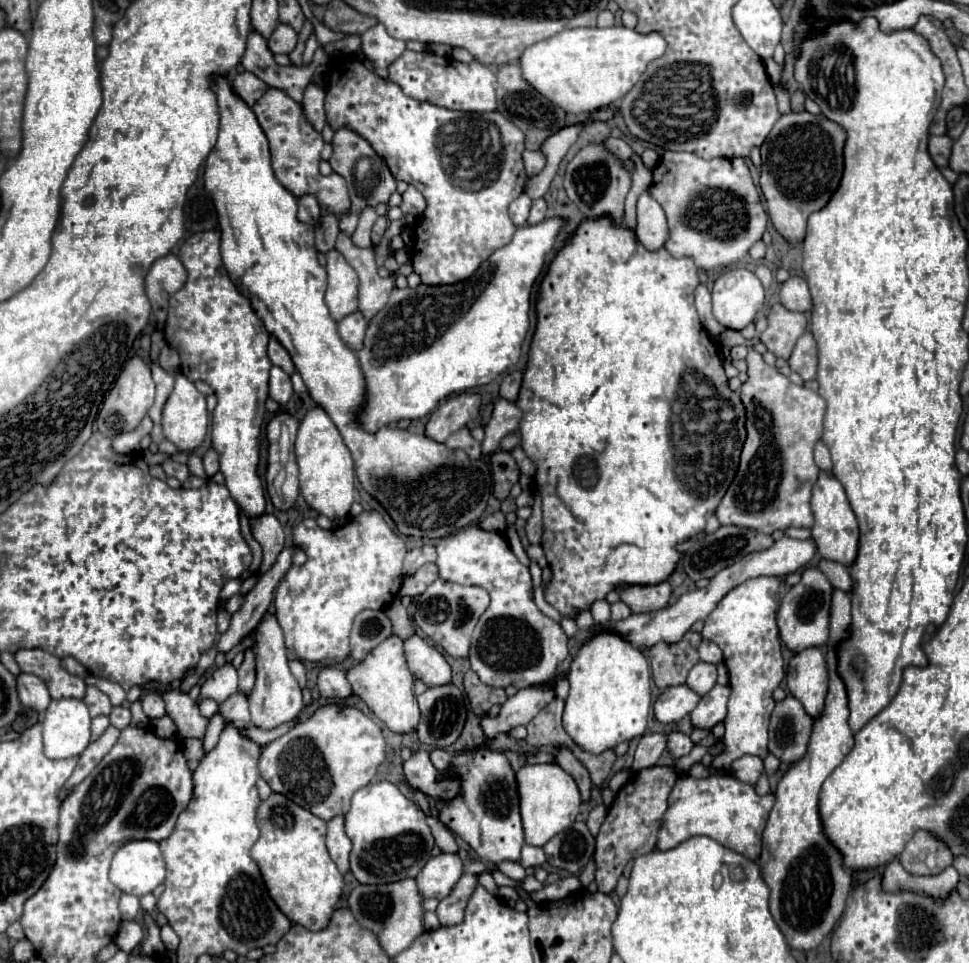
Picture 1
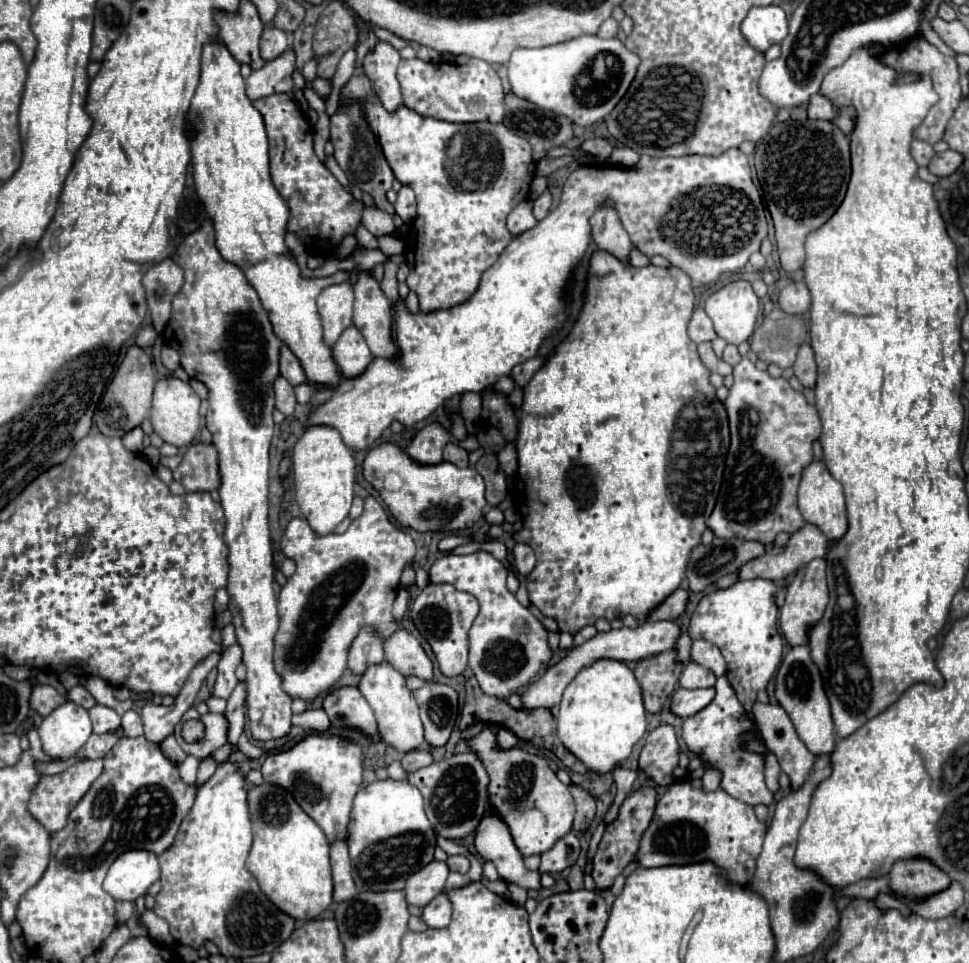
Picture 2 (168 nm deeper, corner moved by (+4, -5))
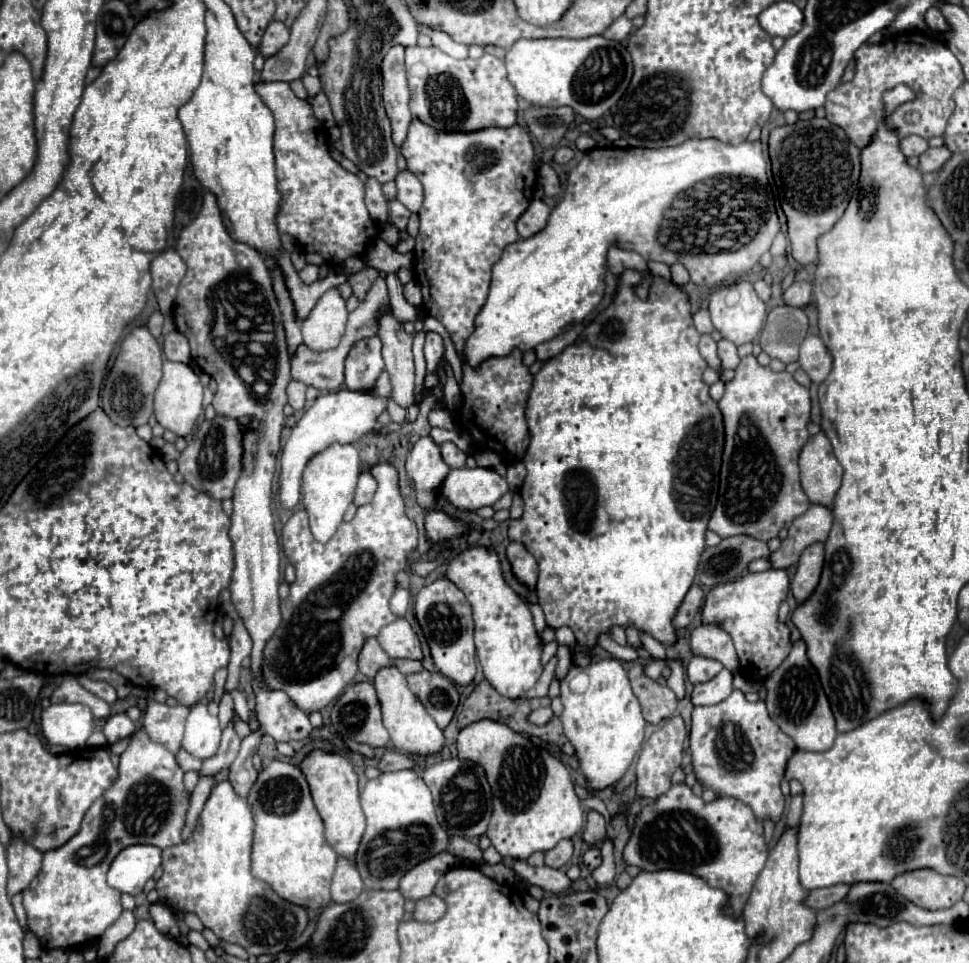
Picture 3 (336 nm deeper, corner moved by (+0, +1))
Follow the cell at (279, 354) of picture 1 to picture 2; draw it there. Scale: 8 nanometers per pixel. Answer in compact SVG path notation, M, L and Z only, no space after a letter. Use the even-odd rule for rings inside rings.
M284 344L282 346L282 358L280 358L280 374L292 384L292 386L298 386L298 384L310 384L314 388L320 388L318 384L312 384L308 382L302 366L300 366L300 360L294 356L294 352Z

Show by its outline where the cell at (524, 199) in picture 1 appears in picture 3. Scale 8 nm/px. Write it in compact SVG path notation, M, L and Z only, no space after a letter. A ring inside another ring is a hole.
M532 200L528 204L526 212L516 222L520 238L528 238L528 236L536 234L538 230L542 230L544 224L546 224L546 220L548 220L548 216L550 216L548 204L544 200Z

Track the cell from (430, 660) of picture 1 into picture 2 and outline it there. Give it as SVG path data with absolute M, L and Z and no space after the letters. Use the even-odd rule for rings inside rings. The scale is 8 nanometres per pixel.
M404 628L396 630L384 640L384 660L390 662L404 676L418 676L432 680L432 662L426 656L420 642Z

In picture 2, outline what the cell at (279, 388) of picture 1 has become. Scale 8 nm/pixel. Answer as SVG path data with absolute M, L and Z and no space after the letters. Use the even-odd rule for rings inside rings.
M276 378L274 382L274 392L276 392L276 408L284 414L290 416L296 408L296 396L294 396L294 388L290 386L290 382L286 378Z

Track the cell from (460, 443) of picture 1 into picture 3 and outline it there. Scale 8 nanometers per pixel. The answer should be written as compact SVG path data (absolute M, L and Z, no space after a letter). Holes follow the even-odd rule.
M444 442L440 446L440 452L444 456L444 462L450 466L450 468L462 468L466 466L466 454L462 450L458 450L456 444L452 442Z

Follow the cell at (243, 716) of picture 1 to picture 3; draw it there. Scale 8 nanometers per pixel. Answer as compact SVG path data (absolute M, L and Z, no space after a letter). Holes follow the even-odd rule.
M198 702L190 708L190 714L186 718L182 748L188 754L206 760L216 754L220 746L220 734L222 734L222 728L218 718L206 710L204 702Z

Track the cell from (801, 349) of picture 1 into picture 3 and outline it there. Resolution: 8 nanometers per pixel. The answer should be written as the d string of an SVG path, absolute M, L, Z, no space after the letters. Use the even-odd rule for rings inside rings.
M806 336L800 346L800 366L814 384L822 384L832 368L832 358L820 336Z

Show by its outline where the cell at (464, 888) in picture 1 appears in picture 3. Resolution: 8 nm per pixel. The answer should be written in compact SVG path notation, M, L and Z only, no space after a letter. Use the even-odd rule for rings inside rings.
M432 894L428 898L422 898L416 902L416 910L414 910L414 920L418 922L436 922L446 914L446 902Z

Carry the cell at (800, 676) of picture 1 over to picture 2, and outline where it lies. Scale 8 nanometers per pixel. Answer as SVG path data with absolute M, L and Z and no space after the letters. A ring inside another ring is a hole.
M792 646L790 648L790 652L786 654L786 658L782 660L782 664L776 672L774 688L776 688L774 696L776 696L778 704L790 716L790 720L792 720L800 740L806 744L806 748L816 756L818 754L830 754L834 744L836 744L832 716L830 716L830 710L828 710L828 698L826 698L824 688L822 688L820 672L810 658L808 646Z

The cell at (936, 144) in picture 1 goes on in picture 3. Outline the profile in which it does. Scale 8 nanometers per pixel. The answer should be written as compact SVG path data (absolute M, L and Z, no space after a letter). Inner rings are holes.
M906 136L900 140L900 148L906 156L920 156L924 154L930 146L928 146L928 140L920 138L920 136Z

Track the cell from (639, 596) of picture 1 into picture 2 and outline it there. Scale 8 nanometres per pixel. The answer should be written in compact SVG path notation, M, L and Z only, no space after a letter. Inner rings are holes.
M678 588L672 596L668 596L652 614L648 620L656 622L656 620L676 620L684 614L686 610L686 604L688 604L688 592Z

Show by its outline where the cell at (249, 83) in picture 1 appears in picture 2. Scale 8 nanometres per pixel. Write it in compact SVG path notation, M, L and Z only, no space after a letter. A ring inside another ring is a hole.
M288 48L280 58L266 62L260 70L254 70L246 80L246 94L250 100L258 100L276 92L292 92L292 72L296 70L296 54Z

